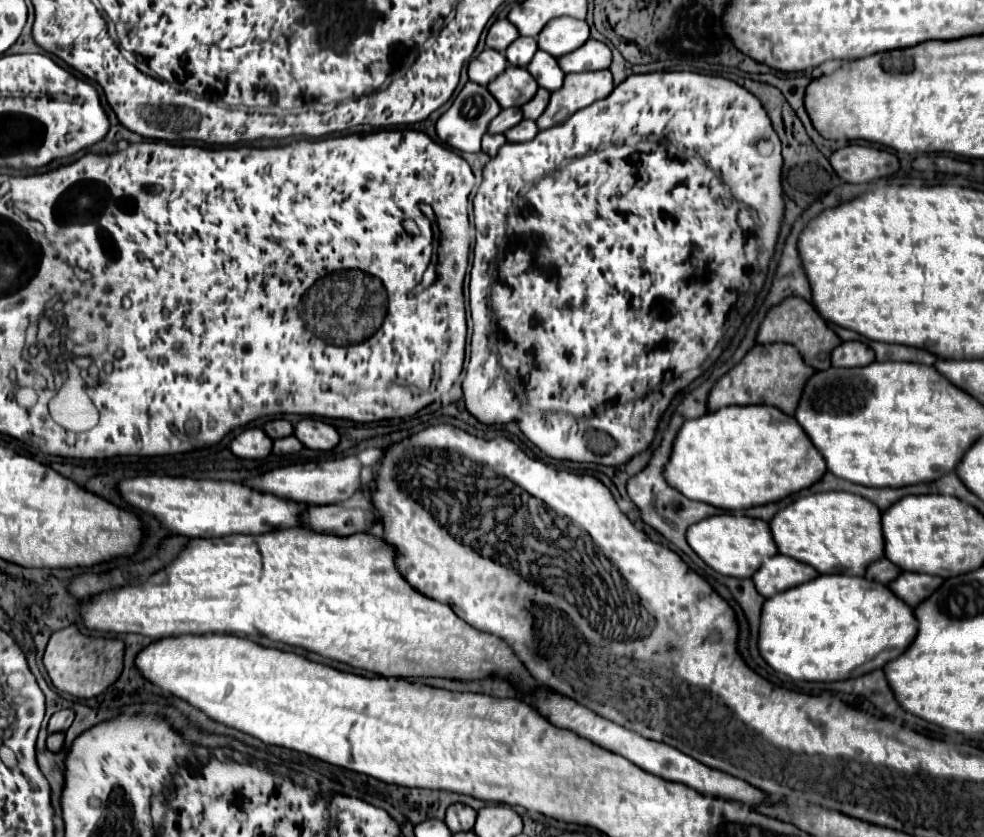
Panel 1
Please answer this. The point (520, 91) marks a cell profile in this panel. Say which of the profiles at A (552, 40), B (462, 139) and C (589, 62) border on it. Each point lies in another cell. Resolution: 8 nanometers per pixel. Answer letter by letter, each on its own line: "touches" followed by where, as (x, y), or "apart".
A: apart
B: touches (493, 97)
C: apart

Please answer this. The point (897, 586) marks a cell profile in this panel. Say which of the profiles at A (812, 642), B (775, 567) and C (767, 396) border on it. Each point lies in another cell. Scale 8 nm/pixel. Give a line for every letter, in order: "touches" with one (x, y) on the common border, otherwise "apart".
A: touches (900, 597)
B: apart
C: apart

